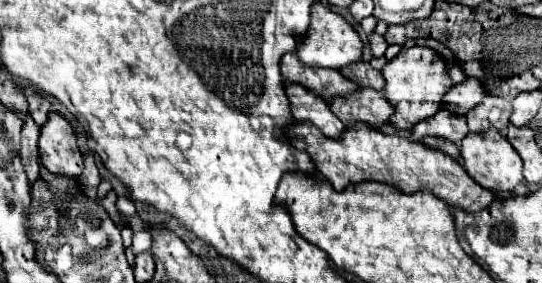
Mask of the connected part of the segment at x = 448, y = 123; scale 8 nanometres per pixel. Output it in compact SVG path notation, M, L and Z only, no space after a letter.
M441 109L441 111L437 111L437 115L423 119L419 123L419 129L417 129L417 125L413 125L411 133L413 133L411 139L415 139L415 141L421 141L425 135L433 135L433 137L443 137L443 139L457 143L469 133L469 129L467 129L463 115L453 115L451 111Z

